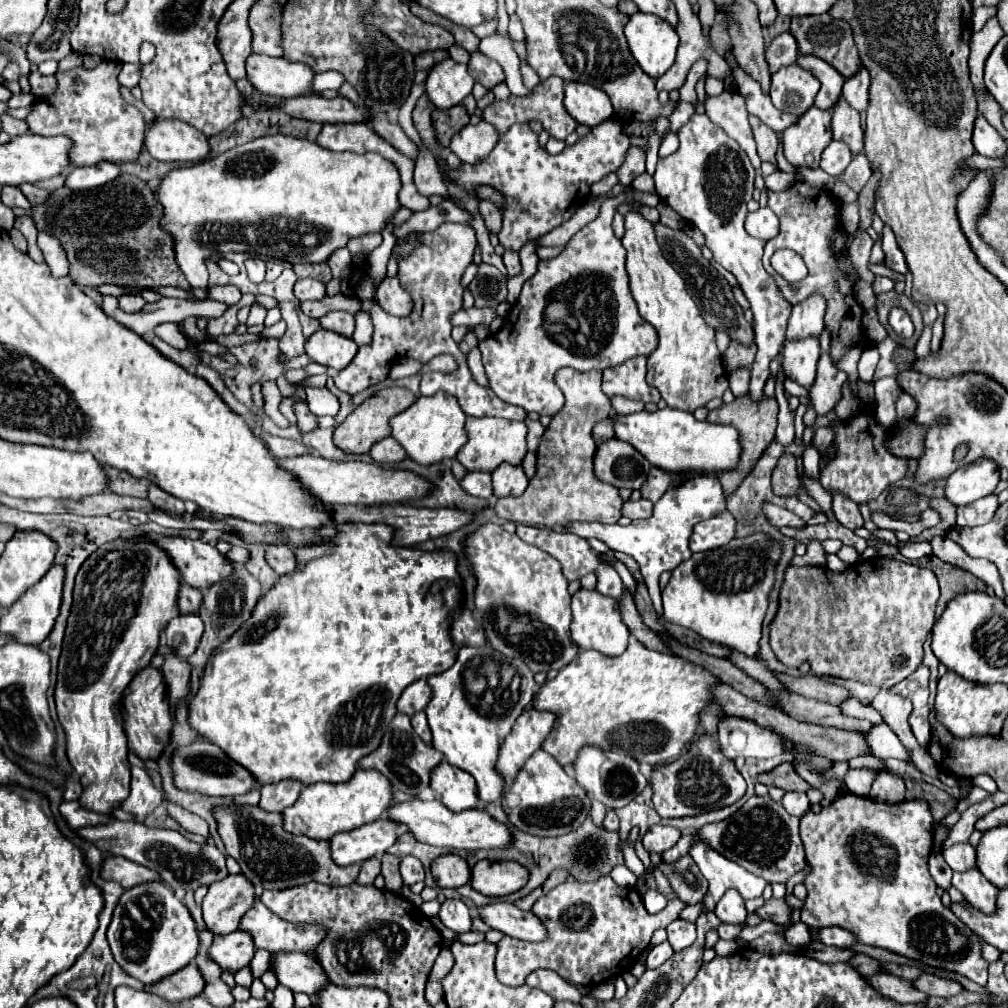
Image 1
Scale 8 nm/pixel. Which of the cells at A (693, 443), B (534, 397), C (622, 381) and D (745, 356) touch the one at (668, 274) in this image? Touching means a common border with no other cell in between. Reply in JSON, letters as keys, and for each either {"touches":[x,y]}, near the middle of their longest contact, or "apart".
{"A":{"touches":[680,409]},"B":{"touches":[635,301]},"C":{"touches":[647,381]},"D":{"touches":[724,364]}}

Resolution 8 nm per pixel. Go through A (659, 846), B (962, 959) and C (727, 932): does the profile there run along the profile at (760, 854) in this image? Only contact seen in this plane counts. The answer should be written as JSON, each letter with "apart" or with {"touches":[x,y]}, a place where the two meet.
{"A":{"touches":[673,845]},"B":{"touches":[802,841]},"C":"apart"}

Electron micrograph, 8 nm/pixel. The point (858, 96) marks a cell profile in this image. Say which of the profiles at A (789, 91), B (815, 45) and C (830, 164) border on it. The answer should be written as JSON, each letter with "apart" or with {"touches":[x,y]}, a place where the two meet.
{"A":"apart","B":{"touches":[854,73]},"C":"apart"}

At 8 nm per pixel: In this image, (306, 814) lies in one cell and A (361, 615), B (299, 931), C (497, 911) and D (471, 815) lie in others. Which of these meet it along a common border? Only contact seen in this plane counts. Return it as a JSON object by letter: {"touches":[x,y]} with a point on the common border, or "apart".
{"A":{"touches":[332,782]},"B":"apart","C":"apart","D":{"touches":[387,809]}}

